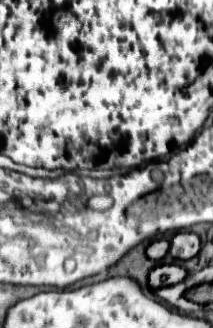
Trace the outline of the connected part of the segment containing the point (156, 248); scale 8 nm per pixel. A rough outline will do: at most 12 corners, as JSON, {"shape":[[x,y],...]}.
{"shape":[[154,240],[146,248],[148,258],[162,260],[168,254],[168,240]]}

